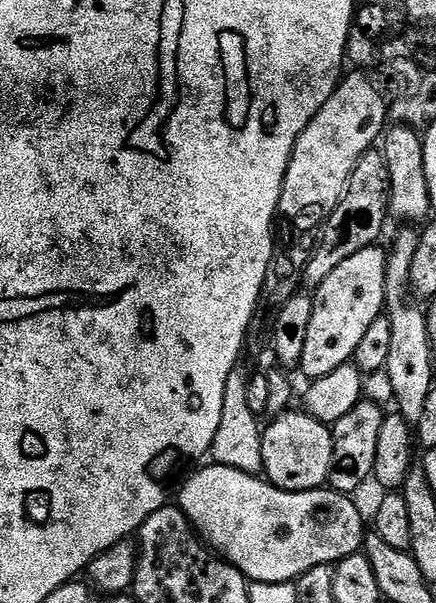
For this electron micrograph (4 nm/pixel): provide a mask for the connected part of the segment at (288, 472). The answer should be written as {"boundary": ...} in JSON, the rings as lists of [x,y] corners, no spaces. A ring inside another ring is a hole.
{"boundary":[[[289,409],[277,415],[262,431],[263,474],[278,489],[312,491],[323,488],[332,472],[334,441],[329,424],[318,421],[303,409]]]}

